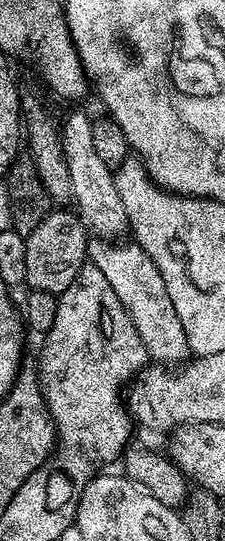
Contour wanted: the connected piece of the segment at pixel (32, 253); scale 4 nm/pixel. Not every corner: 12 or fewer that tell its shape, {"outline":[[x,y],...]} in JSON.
{"outline":[[50,210],[25,240],[26,286],[64,292],[84,266],[88,230]]}

